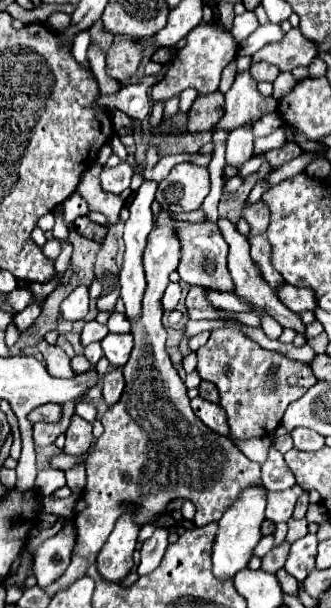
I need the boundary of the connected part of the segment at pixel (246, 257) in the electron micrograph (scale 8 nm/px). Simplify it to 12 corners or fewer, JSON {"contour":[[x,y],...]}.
{"contour":[[218,218],[230,246],[228,270],[236,294],[264,308],[282,328],[304,334],[300,316],[278,300],[256,272],[250,242]]}

